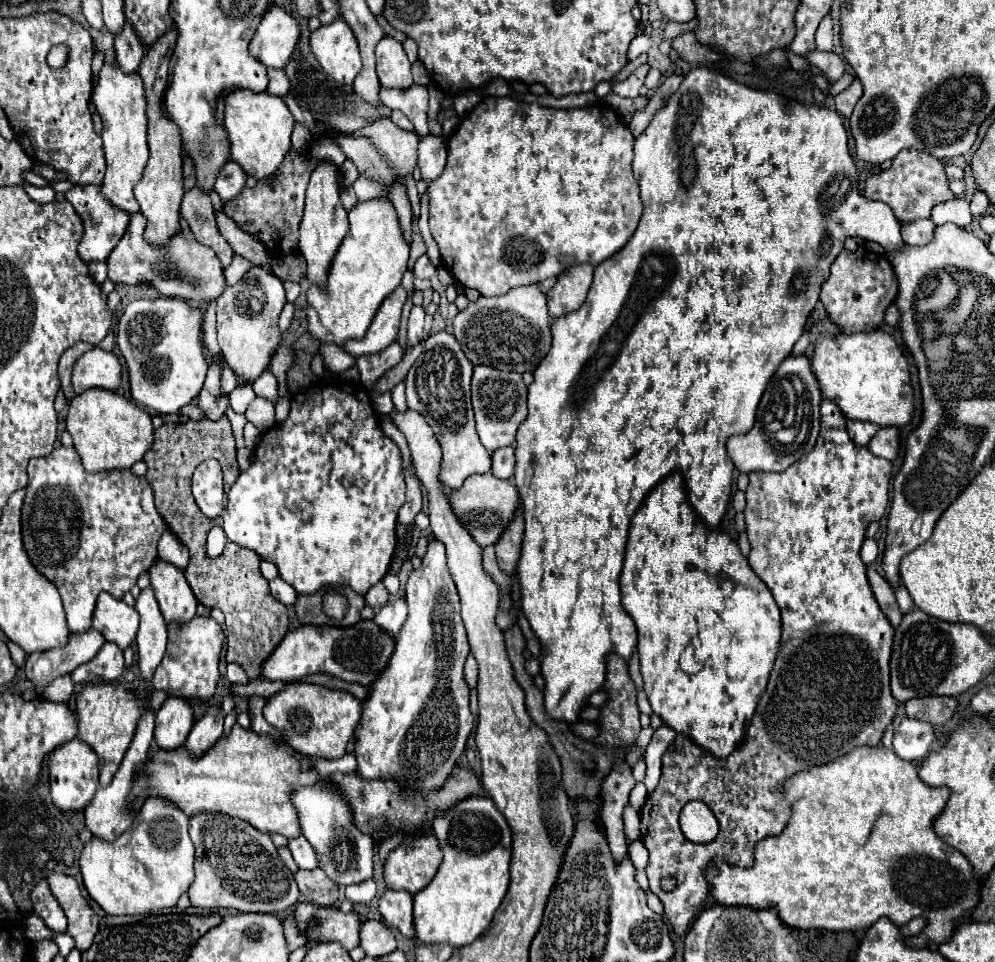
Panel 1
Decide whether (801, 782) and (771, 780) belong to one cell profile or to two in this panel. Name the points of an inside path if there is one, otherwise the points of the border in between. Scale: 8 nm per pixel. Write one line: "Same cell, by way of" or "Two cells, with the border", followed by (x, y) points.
Two cells, with the border (789, 821), (791, 811), (788, 802), (780, 791), (783, 782), (789, 776), (797, 774), (797, 772), (802, 772), (803, 770), (834, 760)

